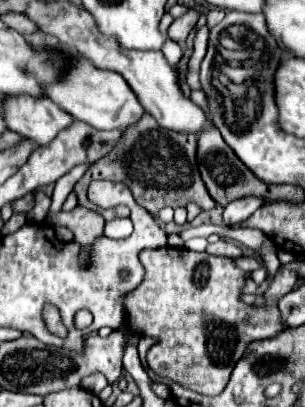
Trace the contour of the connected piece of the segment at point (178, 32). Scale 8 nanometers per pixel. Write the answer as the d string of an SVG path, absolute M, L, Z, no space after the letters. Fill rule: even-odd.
M180 16L180 18L176 18L176 20L172 22L172 26L168 28L168 36L170 36L174 42L182 44L182 42L186 42L186 38L188 38L188 34L190 34L192 28L194 28L192 18L190 18L190 16Z

